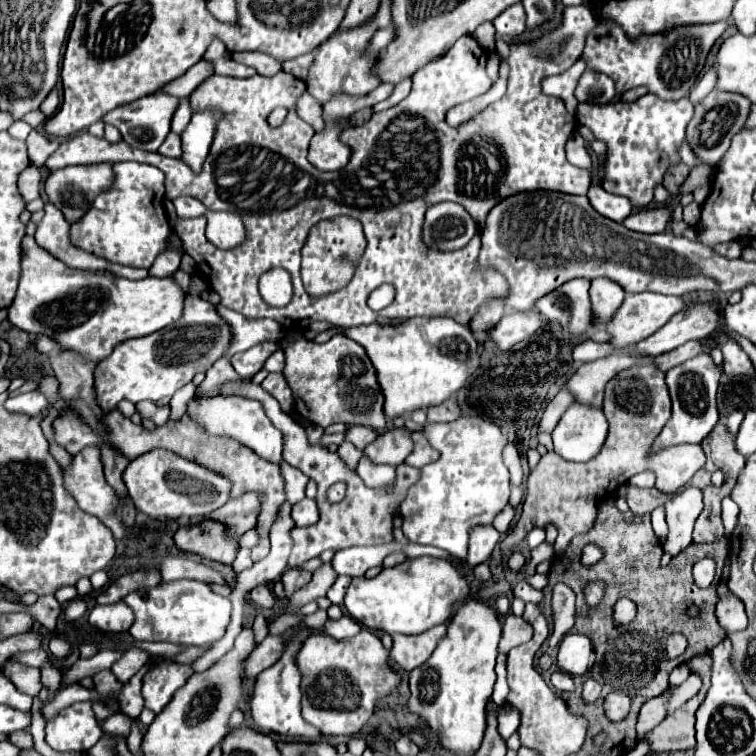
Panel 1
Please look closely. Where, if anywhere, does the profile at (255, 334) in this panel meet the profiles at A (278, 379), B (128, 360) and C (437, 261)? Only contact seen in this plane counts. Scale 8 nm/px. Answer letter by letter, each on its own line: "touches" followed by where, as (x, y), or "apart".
A: apart
B: touches (225, 324)
C: touches (251, 319)

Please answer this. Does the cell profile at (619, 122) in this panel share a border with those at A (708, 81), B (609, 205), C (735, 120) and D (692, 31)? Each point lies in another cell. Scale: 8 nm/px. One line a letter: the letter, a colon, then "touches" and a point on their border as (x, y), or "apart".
A: touches (691, 100)
B: touches (619, 195)
C: touches (687, 124)
D: touches (667, 99)

